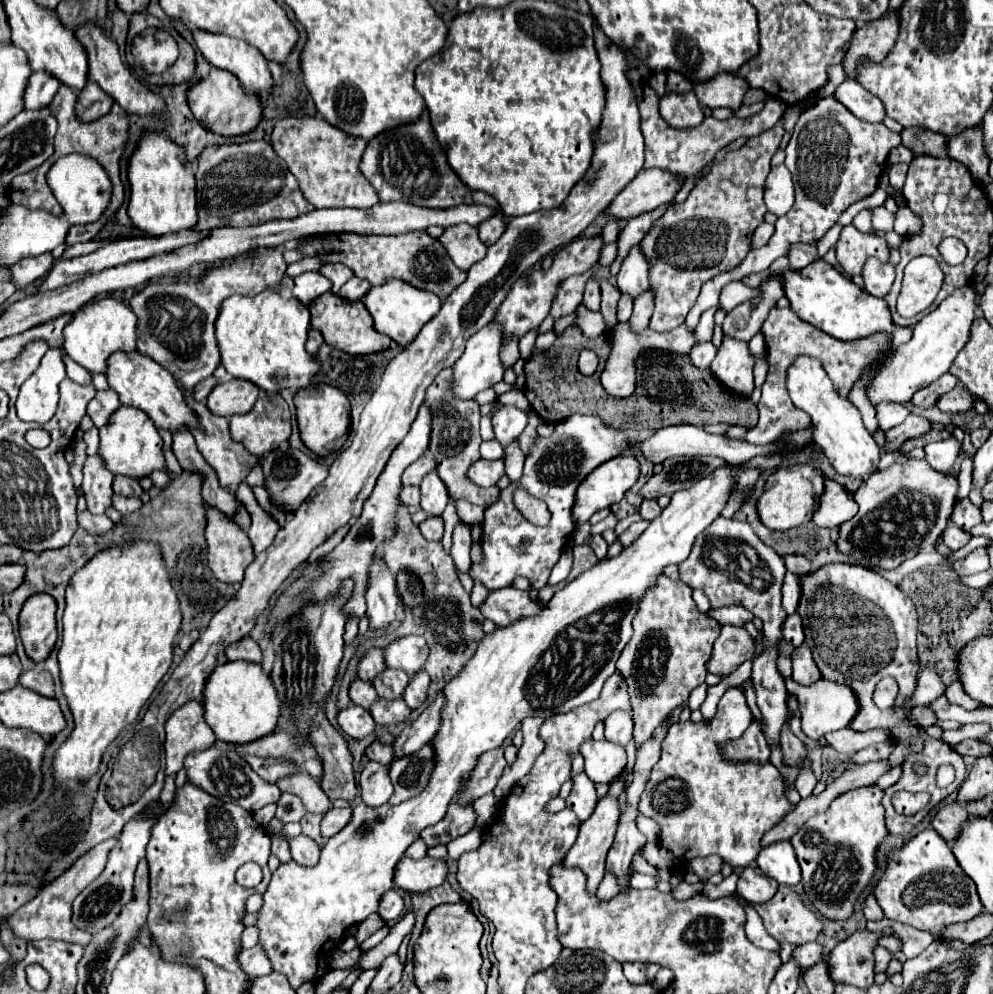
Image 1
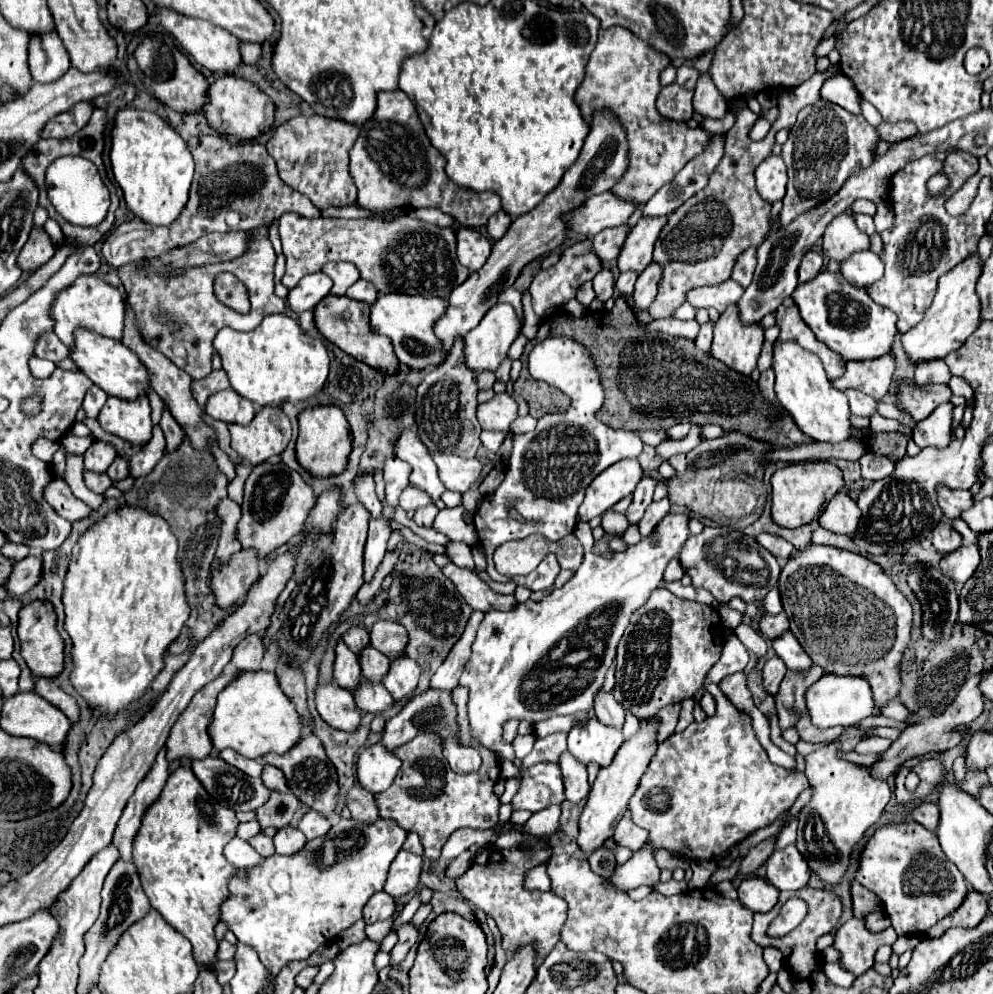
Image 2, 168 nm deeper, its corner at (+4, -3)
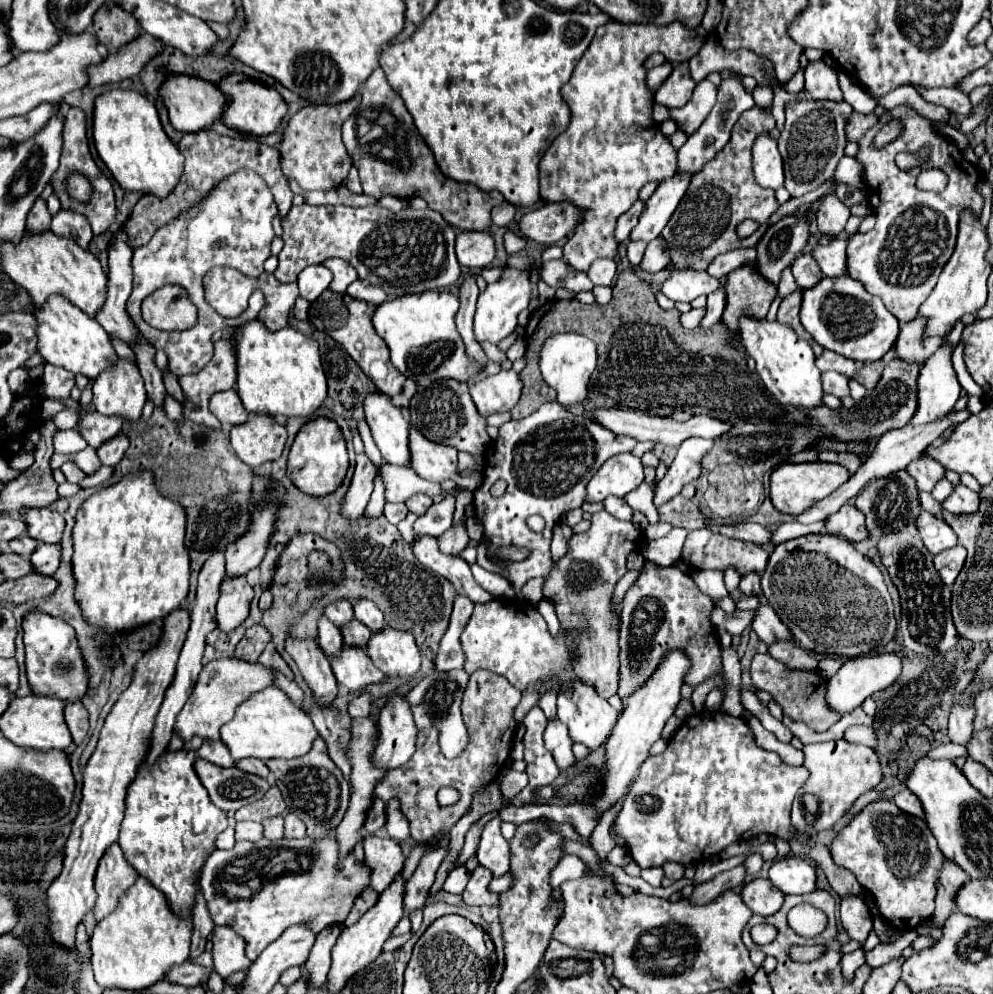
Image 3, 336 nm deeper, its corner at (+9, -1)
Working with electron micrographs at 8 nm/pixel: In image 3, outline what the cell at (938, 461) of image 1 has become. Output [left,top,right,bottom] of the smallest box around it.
[911,338,961,426]

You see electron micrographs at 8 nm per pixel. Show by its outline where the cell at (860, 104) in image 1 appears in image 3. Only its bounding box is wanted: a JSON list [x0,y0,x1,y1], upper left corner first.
[805,60,843,100]

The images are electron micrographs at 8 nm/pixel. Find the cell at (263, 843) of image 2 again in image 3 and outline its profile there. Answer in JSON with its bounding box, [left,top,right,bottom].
[235,822,263,842]

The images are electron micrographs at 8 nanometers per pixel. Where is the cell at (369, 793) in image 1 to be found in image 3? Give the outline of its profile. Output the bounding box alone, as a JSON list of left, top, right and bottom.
[373,694,419,770]

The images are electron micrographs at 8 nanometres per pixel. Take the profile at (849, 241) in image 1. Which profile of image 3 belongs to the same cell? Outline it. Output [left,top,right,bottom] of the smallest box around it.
[817,194,851,236]

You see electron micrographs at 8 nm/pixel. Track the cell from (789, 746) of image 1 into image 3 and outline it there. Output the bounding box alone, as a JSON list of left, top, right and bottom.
[767,640,821,670]

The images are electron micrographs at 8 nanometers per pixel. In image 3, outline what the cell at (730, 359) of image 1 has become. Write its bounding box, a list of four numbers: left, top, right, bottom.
[723,262,777,334]

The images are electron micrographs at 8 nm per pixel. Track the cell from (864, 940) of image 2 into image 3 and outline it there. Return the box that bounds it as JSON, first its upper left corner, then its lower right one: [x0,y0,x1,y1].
[841,894,873,942]

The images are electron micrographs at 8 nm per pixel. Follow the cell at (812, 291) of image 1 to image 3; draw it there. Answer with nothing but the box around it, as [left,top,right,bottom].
[801,276,899,362]

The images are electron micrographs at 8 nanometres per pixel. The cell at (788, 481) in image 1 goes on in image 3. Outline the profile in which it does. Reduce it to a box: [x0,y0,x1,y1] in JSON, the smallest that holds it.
[771,462,849,516]

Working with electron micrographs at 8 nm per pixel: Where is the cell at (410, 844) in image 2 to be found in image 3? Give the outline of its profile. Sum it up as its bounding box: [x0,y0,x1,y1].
[387,798,409,842]

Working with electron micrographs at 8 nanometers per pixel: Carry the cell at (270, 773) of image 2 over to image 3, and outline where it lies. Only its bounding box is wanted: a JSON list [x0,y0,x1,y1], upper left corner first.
[235,758,269,778]

